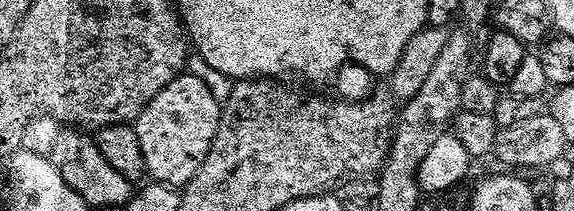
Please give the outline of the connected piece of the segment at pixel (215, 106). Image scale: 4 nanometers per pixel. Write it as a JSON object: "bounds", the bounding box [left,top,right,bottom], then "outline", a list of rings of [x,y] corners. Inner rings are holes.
{"bounds":[135,72,223,188],"outline":[[[188,72],[179,75],[137,117],[135,129],[143,148],[143,160],[148,177],[154,183],[184,188],[203,168],[215,136],[219,132],[223,106],[211,96],[211,88]]]}

